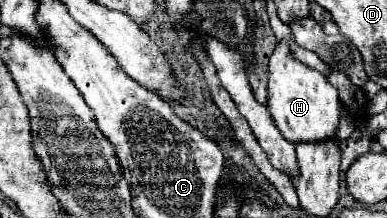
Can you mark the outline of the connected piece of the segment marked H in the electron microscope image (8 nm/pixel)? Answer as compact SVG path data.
M278 43L268 63L268 111L284 139L290 143L338 139L338 91L328 83L328 79L320 71L310 69L300 61L294 61L290 57L288 43Z

